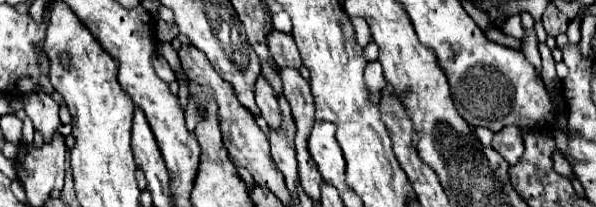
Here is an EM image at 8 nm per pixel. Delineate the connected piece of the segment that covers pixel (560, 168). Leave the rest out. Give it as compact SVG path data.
M559 150L553 152L553 168L555 168L557 174L563 174L563 176L567 176L567 178L573 178L573 174L571 174L571 166L567 164L567 160L561 156Z

